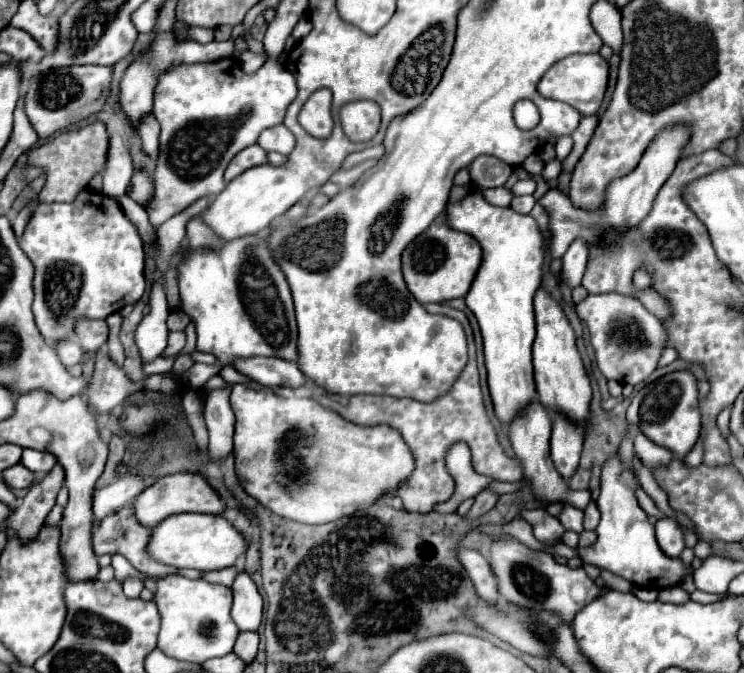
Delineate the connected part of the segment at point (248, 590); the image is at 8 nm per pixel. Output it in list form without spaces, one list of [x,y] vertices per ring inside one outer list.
[[[238,572],[232,586],[232,596],[234,596],[234,606],[232,606],[232,618],[236,626],[244,630],[258,630],[262,622],[262,606],[264,600],[252,582],[252,578],[246,572]]]

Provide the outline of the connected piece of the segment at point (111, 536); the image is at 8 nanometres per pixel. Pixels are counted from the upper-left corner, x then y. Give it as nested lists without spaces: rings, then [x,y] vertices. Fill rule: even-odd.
[[[126,504],[124,508],[120,508],[114,516],[106,516],[102,522],[100,522],[100,530],[94,530],[94,554],[96,556],[102,556],[102,554],[122,554],[128,558],[128,562],[142,574],[146,576],[166,576],[166,574],[176,574],[178,570],[174,566],[166,566],[158,560],[154,560],[148,552],[146,552],[146,546],[150,542],[150,536],[152,536],[152,528],[148,526],[142,526],[136,516],[134,516],[134,508],[132,504]]]

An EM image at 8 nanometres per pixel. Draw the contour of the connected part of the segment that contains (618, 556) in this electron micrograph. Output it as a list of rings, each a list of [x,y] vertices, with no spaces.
[[[618,452],[602,464],[600,496],[596,500],[596,506],[602,514],[596,528],[598,538],[592,546],[578,548],[578,556],[582,564],[592,564],[600,570],[608,570],[642,588],[662,590],[676,586],[684,574],[692,572],[692,568],[684,566],[678,558],[668,558],[664,552],[660,552],[654,538],[654,526],[648,522],[646,512],[638,506],[636,488],[636,476],[622,464]]]

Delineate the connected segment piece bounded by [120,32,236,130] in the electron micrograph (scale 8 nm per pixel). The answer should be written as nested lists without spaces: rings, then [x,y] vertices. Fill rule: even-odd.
[[[172,32],[156,34],[154,40],[148,46],[148,52],[142,58],[138,58],[136,62],[130,64],[130,68],[126,70],[126,74],[122,78],[122,84],[120,84],[120,106],[122,106],[124,114],[128,116],[132,128],[138,130],[138,124],[142,122],[142,118],[152,112],[154,84],[156,84],[158,72],[162,72],[162,68],[168,68],[170,64],[184,64],[184,62],[214,62],[214,60],[220,60],[220,58],[232,56],[234,50],[236,50],[236,44],[232,44],[232,40],[226,40],[226,42],[212,40],[210,44],[198,44],[198,42],[192,42],[192,40],[176,42]]]

